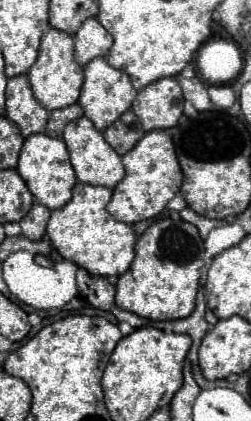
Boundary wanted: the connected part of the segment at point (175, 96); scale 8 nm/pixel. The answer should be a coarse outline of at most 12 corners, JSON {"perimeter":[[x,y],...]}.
{"perimeter":[[177,75],[140,89],[144,131],[174,127],[184,109]]}

